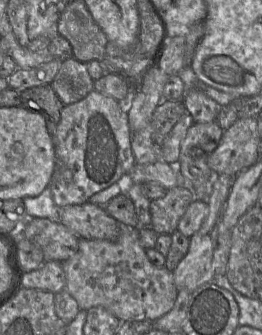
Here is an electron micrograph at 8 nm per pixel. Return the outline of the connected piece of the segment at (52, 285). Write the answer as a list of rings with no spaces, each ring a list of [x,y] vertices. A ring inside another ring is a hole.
[[[45,261],[39,268],[26,272],[23,287],[40,289],[56,294],[66,287],[63,264],[59,261]]]

